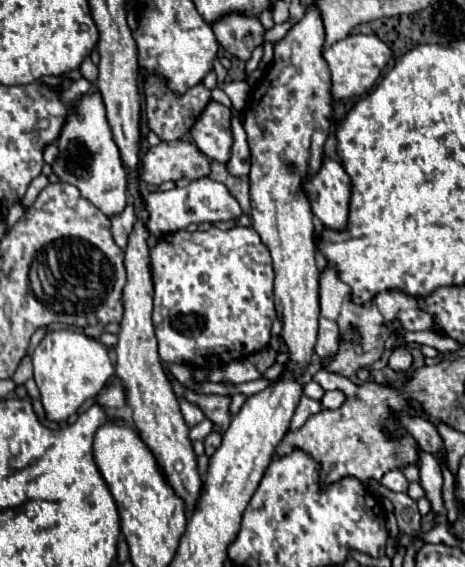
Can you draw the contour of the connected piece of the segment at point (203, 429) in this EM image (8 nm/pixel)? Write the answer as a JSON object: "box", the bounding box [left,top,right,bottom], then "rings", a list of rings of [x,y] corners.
{"box":[189,419,213,441],"rings":[[[205,419],[203,423],[189,429],[189,439],[191,441],[203,441],[211,431],[213,431],[213,423],[209,419]]]}

